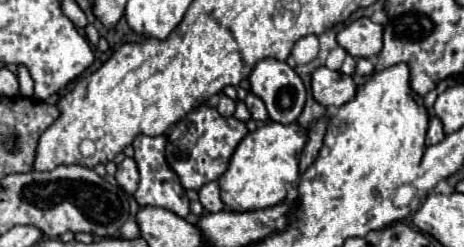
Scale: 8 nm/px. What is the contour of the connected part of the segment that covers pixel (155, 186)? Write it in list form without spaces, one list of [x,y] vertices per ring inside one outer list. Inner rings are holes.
[[[139,134],[135,138],[135,142],[133,142],[135,162],[137,162],[137,168],[139,168],[139,174],[141,174],[139,188],[135,192],[135,200],[141,208],[159,206],[159,208],[173,210],[177,216],[185,218],[189,214],[189,198],[185,194],[185,188],[179,182],[179,176],[165,162],[165,146],[167,146],[167,136],[165,134],[161,134],[161,136]]]

